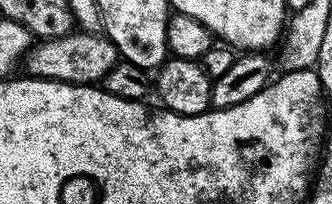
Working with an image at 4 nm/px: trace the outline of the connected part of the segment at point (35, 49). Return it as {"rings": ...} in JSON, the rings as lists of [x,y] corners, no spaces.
{"rings":[[[76,29],[66,37],[46,39],[29,47],[27,54],[22,59],[22,68],[24,67],[23,74],[28,77],[39,77],[86,87],[99,84],[118,62],[121,62],[118,49],[114,45],[114,41],[110,41],[107,35],[92,34]]]}

